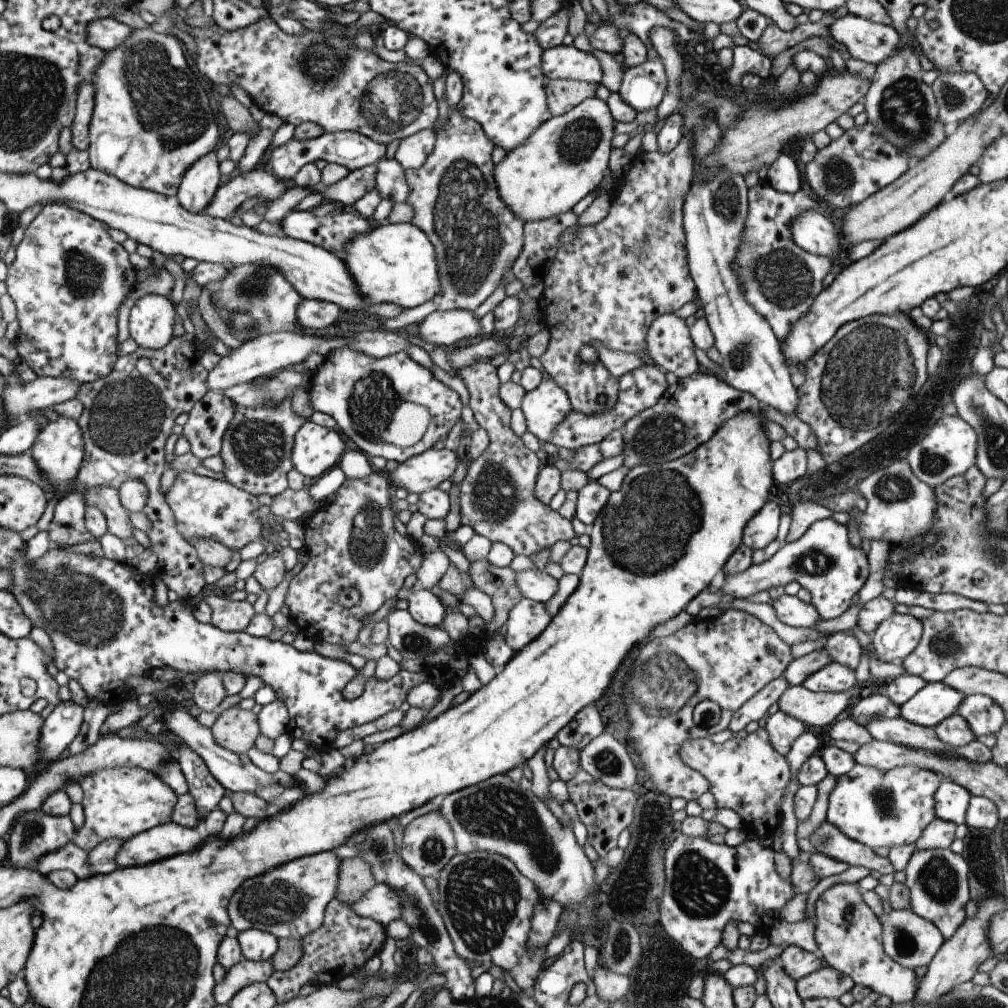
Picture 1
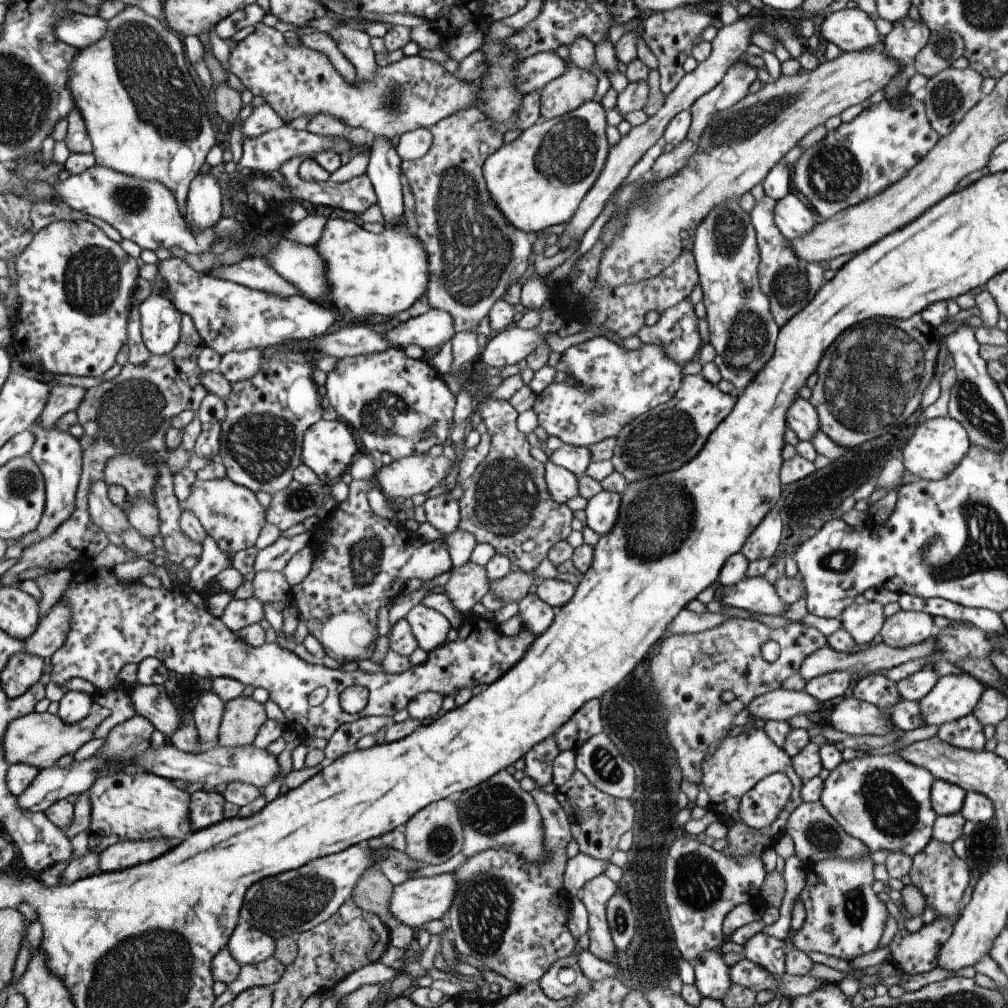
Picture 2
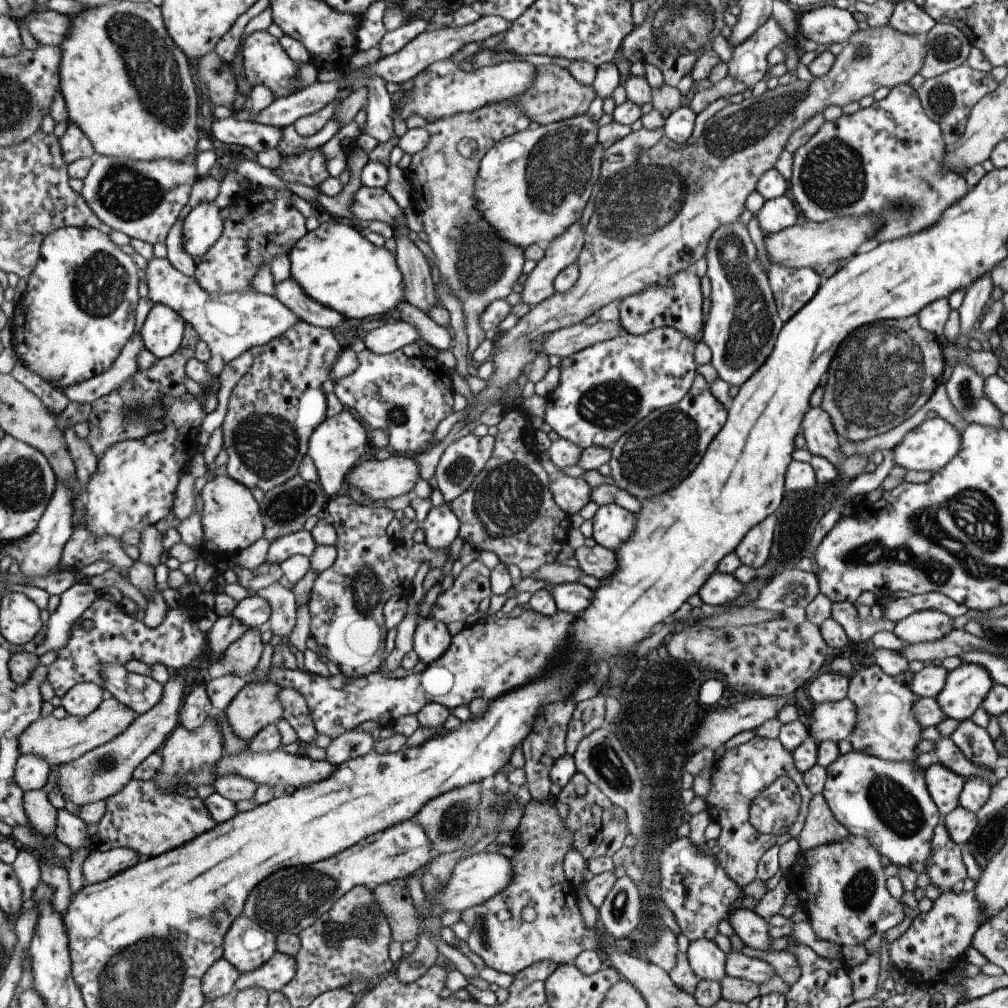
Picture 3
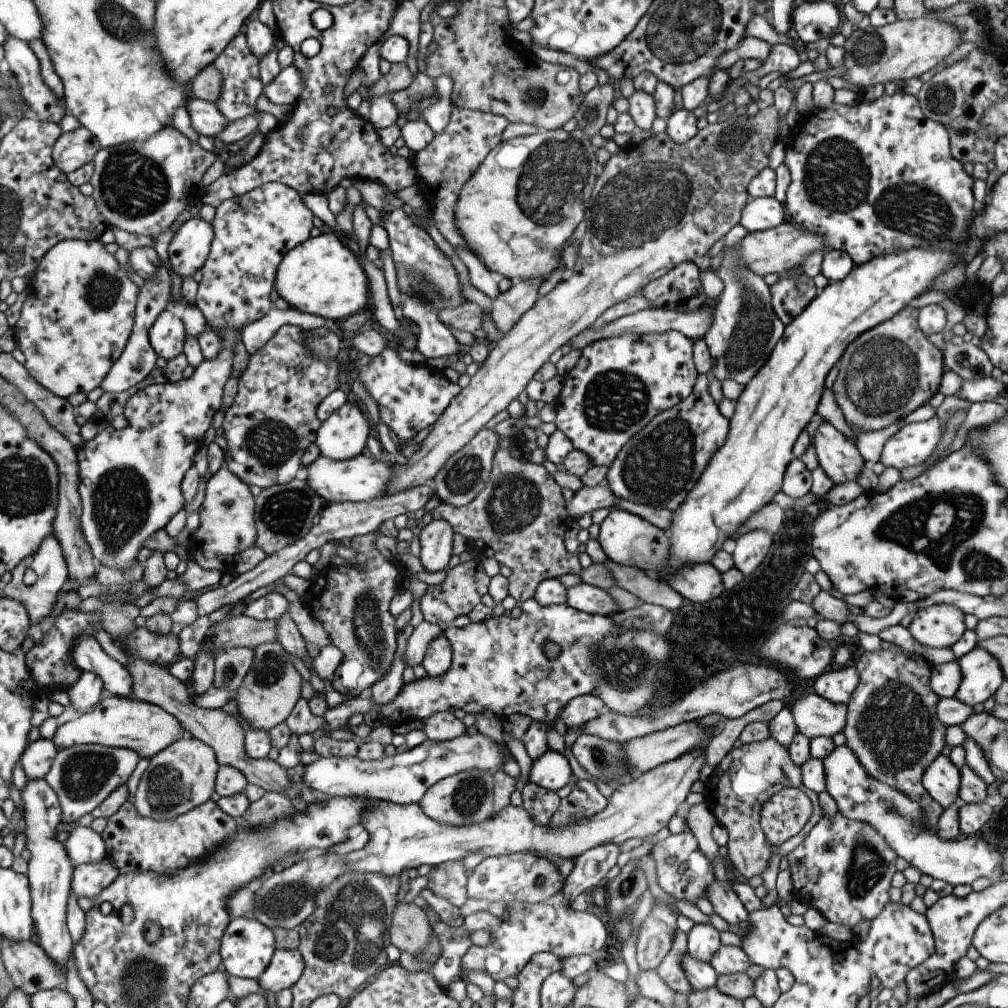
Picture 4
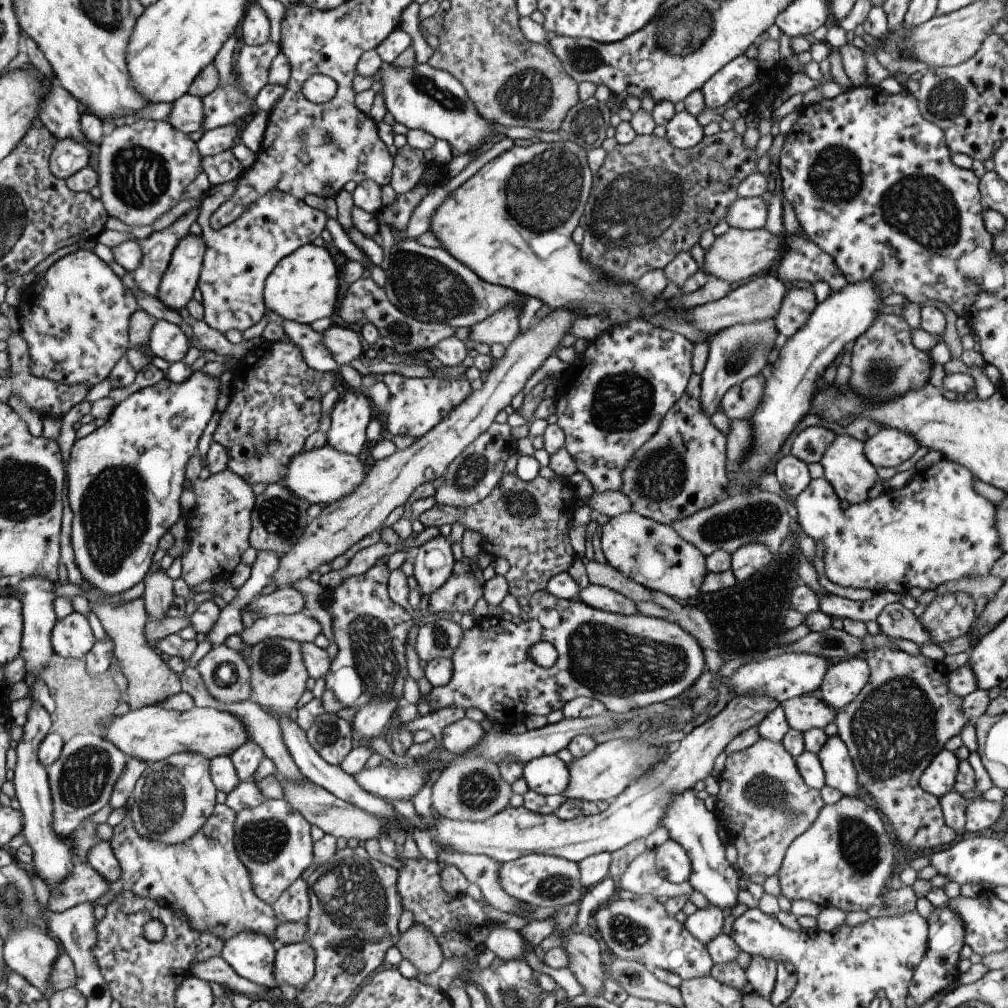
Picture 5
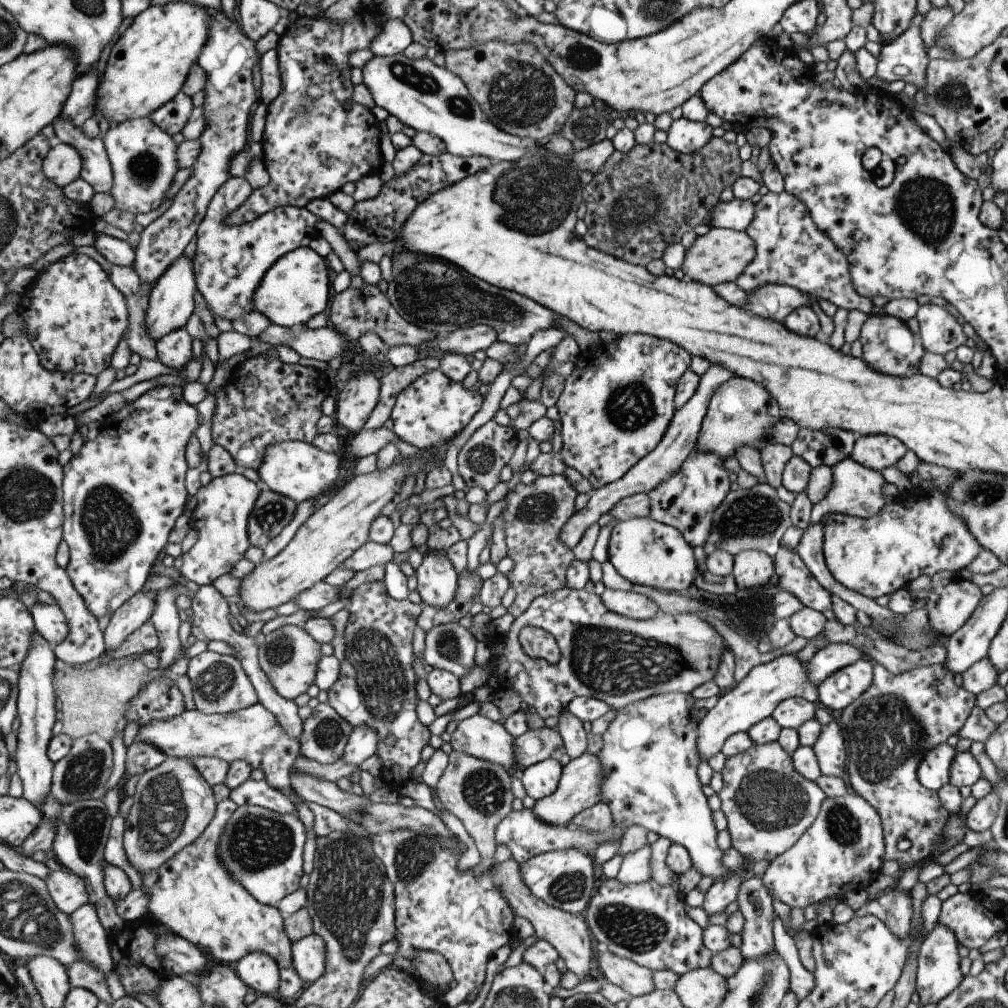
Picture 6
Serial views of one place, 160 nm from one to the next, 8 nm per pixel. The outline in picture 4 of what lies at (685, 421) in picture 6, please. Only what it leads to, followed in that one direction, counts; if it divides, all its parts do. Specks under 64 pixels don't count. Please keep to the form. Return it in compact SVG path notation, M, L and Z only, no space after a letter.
M723 245L721 251L723 255L715 274L723 283L723 290L719 299L713 303L711 326L703 334L702 340L713 362L710 378L714 377L720 383L723 380L731 380L745 385L765 364L773 346L781 338L784 327L771 309L770 286L737 258L735 246Z

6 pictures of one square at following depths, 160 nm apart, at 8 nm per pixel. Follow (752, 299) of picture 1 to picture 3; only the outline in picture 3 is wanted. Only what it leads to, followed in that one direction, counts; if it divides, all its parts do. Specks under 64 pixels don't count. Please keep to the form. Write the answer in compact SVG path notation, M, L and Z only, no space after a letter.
M770 264L766 277L783 323L809 302L820 285L819 275L809 267L794 269Z

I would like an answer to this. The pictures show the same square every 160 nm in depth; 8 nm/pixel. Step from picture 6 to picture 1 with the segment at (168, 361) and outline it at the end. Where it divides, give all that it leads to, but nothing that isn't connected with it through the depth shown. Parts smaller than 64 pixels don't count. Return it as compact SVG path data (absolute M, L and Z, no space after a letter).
M145 294L131 308L127 316L127 332L137 347L163 348L172 338L176 312L167 298Z

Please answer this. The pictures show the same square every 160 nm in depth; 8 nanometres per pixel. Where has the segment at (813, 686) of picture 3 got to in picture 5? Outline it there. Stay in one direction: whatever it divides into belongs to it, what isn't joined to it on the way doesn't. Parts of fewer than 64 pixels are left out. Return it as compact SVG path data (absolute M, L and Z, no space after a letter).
M855 656L832 664L823 675L819 692L821 700L838 711L849 704L869 680L869 667L865 659Z

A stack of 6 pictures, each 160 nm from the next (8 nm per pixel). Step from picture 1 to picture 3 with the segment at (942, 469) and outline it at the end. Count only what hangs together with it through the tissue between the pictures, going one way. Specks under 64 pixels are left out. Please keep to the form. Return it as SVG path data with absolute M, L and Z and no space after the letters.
M940 417L924 419L913 430L905 433L901 440L892 448L893 462L896 466L905 468L906 471L938 472L948 464L960 447L960 436L955 428Z

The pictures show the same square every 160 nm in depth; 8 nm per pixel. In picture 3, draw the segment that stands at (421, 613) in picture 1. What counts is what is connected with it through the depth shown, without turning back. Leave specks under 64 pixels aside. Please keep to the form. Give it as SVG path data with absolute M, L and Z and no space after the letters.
M425 618L423 622L418 622L416 629L412 634L412 649L416 652L418 660L428 665L430 662L435 662L449 646L451 635L442 622L435 622L433 619Z

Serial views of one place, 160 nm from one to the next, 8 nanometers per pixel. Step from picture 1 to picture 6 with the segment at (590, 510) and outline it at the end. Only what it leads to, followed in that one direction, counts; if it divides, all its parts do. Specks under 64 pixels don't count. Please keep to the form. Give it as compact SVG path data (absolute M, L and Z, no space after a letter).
M650 516L617 521L610 531L607 556L617 574L628 580L633 586L643 585L658 591L681 592L694 582L694 578L698 574L692 548L688 542L685 542L681 533L672 526L654 521Z

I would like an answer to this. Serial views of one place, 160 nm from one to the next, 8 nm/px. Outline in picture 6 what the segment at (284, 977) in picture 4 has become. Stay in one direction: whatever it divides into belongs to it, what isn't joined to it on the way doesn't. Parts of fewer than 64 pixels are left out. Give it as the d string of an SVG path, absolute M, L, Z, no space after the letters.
M317 933L293 941L290 946L292 966L306 986L324 973L325 947Z

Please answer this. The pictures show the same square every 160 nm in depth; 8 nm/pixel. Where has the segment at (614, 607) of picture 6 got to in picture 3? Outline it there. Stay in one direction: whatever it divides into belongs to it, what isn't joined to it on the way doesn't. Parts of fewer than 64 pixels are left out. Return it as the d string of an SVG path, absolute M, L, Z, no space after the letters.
M560 583L552 586L552 598L556 611L579 615L583 613L592 602L594 592L578 583Z

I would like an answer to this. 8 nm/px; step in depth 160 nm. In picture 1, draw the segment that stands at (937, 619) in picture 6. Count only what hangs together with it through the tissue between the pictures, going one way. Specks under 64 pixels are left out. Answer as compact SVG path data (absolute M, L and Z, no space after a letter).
M891 613L872 632L874 656L881 662L889 663L895 658L905 659L917 646L922 635L920 620L909 615Z

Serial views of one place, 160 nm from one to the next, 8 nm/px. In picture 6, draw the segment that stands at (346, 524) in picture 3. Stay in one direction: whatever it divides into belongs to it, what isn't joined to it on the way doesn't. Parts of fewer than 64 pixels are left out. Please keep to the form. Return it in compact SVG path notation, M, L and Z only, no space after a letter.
M383 581L364 583L350 592L348 598L349 616L344 627L344 658L340 662L338 679L326 692L327 704L351 728L366 725L377 737L376 754L381 760L379 778L385 787L398 792L399 782L410 779L413 766L419 762L419 752L427 744L430 732L417 719L415 704L419 700L415 695L416 676L412 669L414 655L411 651L411 635L416 625L416 618L425 604L419 602L412 604L407 599L395 600L387 594Z

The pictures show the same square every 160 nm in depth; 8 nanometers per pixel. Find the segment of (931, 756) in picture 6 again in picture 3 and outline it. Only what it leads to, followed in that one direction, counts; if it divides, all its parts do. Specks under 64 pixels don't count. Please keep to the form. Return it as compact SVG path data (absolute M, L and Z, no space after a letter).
M932 763L923 770L924 785L938 810L938 818L949 814L958 805L964 778L939 763Z

